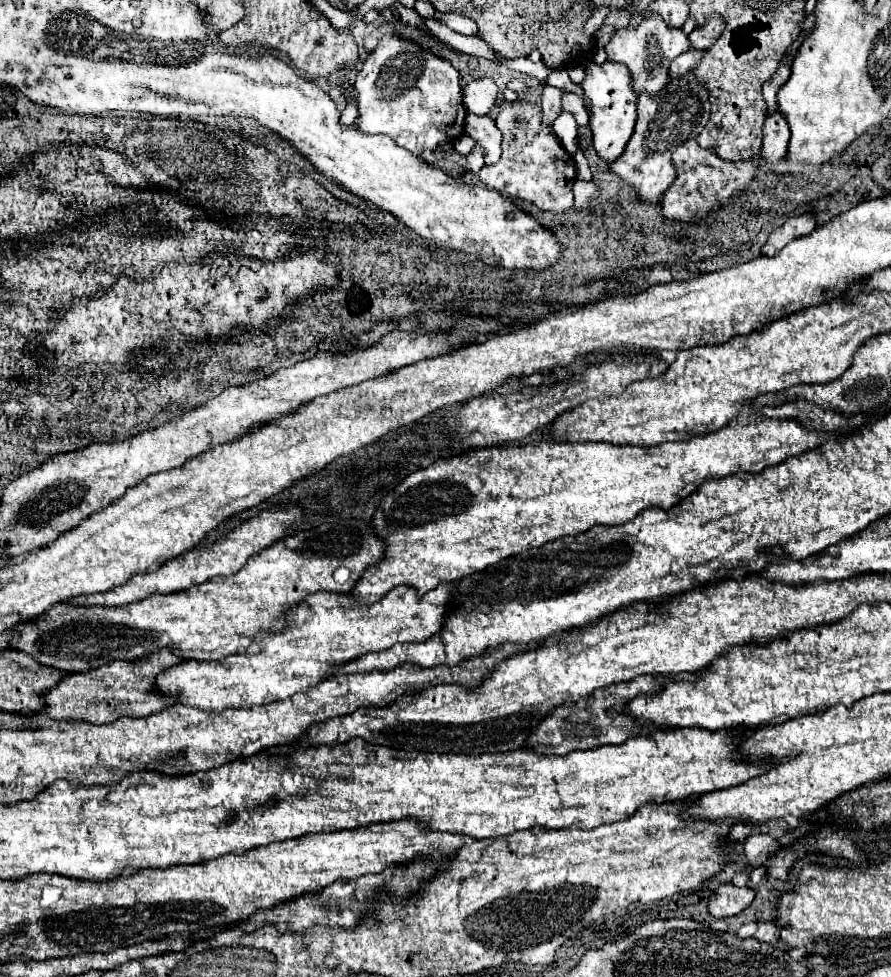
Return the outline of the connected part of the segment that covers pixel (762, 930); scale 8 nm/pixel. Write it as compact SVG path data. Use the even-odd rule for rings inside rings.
M762 922L758 926L758 932L756 932L754 938L758 938L760 942L778 944L778 940L780 940L780 926L778 926L778 922Z

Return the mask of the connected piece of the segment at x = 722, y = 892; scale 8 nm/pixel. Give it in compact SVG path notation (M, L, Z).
M722 884L708 900L708 908L714 918L728 918L746 910L752 904L752 900L754 900L752 888L748 886L738 888L732 884Z

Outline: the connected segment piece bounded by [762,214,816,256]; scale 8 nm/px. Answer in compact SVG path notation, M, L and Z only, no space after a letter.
M802 214L796 218L786 220L780 228L774 228L774 232L768 236L766 244L762 246L762 254L764 256L774 256L776 252L782 250L782 246L786 246L788 242L810 234L816 228L816 218L812 214Z

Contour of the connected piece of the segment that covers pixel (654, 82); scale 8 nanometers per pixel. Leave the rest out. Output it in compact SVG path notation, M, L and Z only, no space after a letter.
M646 14L644 20L634 26L634 28L620 28L614 32L612 40L604 46L608 60L612 62L622 62L630 68L632 74L632 88L636 92L648 92L658 94L664 84L668 82L668 66L670 62L680 56L682 52L690 50L690 40L688 36L680 30L672 30L670 26L666 26L666 22L662 22L662 18L658 18L658 14Z

